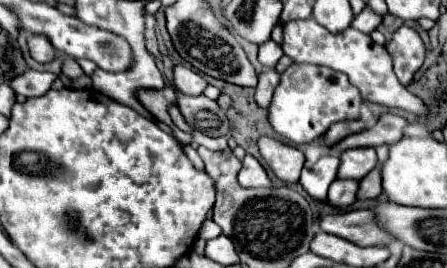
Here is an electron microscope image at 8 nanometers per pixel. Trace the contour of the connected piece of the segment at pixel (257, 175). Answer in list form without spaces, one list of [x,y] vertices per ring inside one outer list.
[[[245,155],[243,159],[243,167],[239,171],[239,185],[241,187],[271,187],[271,181],[263,165],[253,155]]]

